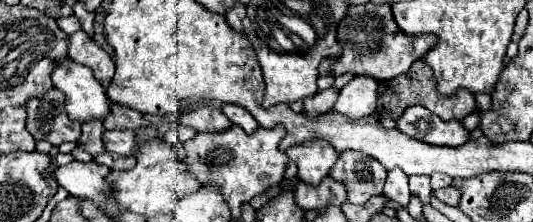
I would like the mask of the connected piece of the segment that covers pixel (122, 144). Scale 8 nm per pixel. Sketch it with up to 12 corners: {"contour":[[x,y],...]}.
{"contour":[[104,131],[104,147],[110,153],[134,155],[134,131]]}

